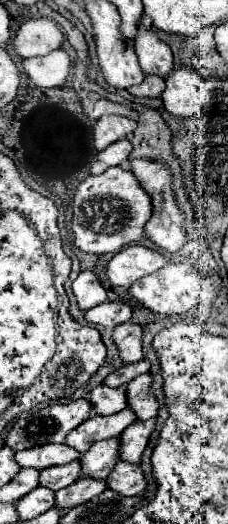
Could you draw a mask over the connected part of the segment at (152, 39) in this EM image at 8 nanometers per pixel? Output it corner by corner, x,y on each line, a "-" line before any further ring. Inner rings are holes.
138,23
138,33
134,37
134,49
140,61
140,67
144,73
154,73
160,77
166,77
168,71
172,71
174,61
172,61
172,51
168,43
164,43
154,29
144,27

